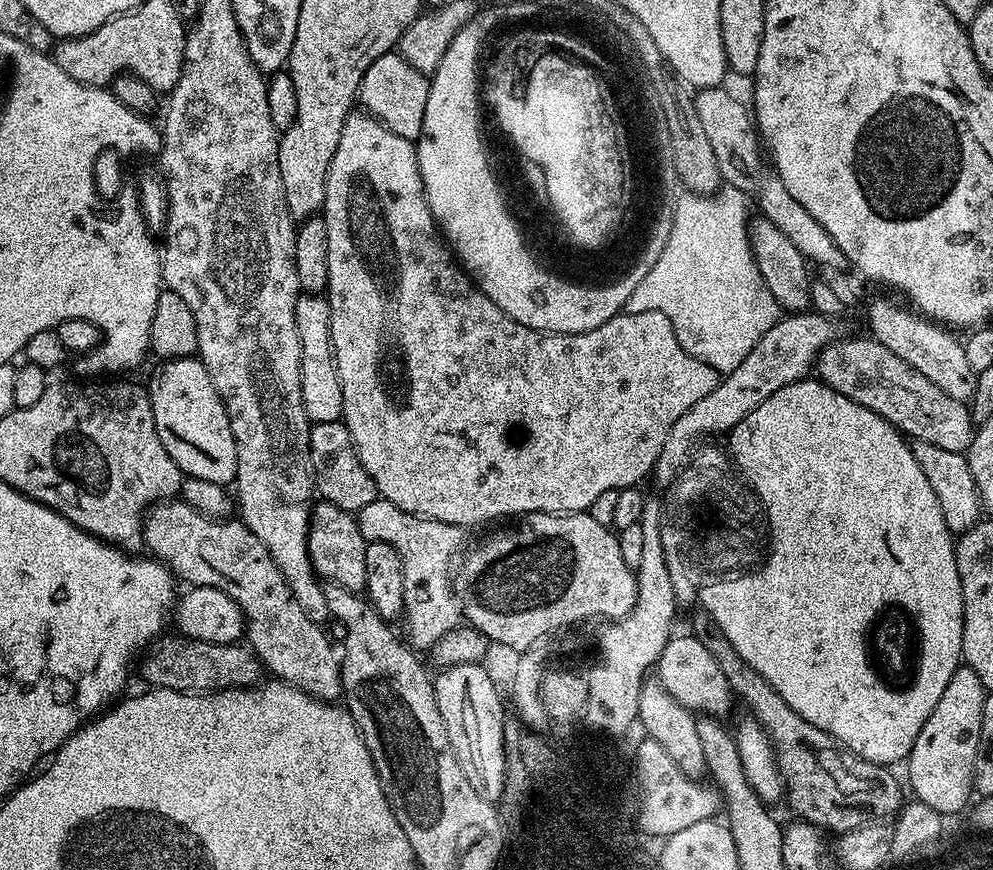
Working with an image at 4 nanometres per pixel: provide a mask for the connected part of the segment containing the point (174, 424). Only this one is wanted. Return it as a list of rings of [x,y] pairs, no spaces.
[[[179,356],[177,360],[165,360],[159,366],[161,368],[153,374],[152,381],[147,381],[146,387],[154,410],[154,426],[158,430],[158,438],[162,438],[162,446],[166,446],[166,454],[170,454],[184,476],[231,485],[236,479],[236,443],[224,400],[218,394],[206,366],[196,356]]]

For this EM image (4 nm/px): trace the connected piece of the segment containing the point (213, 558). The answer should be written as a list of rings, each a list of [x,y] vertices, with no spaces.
[[[168,498],[153,503],[143,522],[143,547],[148,547],[160,563],[167,564],[183,583],[185,580],[185,585],[210,586],[234,598],[244,612],[247,643],[273,677],[325,702],[341,695],[340,656],[337,649],[332,649],[329,633],[298,606],[298,598],[294,598],[274,558],[270,558],[270,550],[243,520],[203,516],[184,499]]]

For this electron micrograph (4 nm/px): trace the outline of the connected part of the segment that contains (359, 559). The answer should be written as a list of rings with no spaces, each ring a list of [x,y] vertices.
[[[327,502],[317,503],[313,507],[312,520],[308,524],[308,553],[312,567],[321,577],[351,592],[363,593],[366,586],[367,545],[368,541],[364,539],[353,513]]]

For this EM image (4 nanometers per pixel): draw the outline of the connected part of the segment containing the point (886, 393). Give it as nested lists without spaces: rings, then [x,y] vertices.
[[[841,338],[833,344],[827,344],[816,359],[814,372],[826,386],[866,406],[866,410],[874,410],[874,414],[886,418],[905,437],[931,442],[934,446],[942,446],[942,450],[963,453],[967,453],[972,445],[974,425],[969,405],[938,390],[930,378],[918,374],[914,366],[906,366],[898,354],[890,354],[886,346],[874,339]]]

